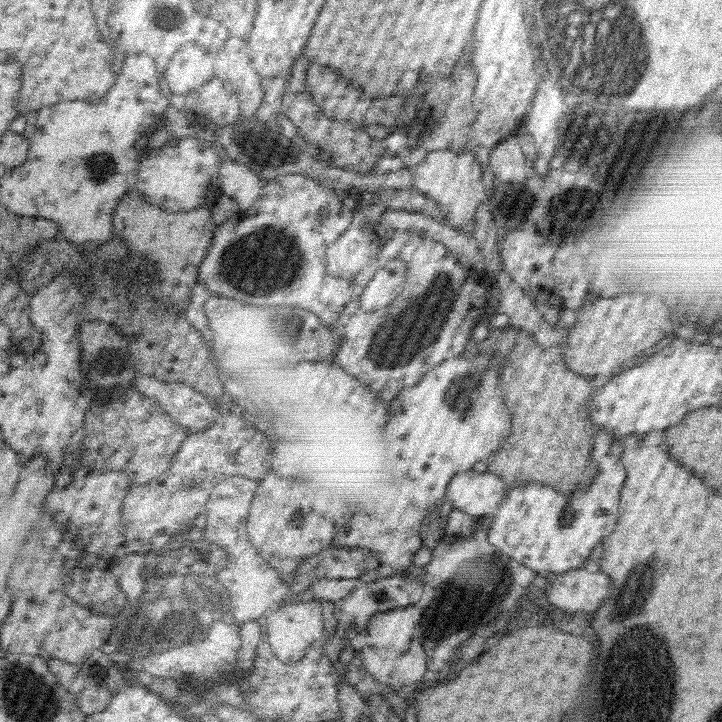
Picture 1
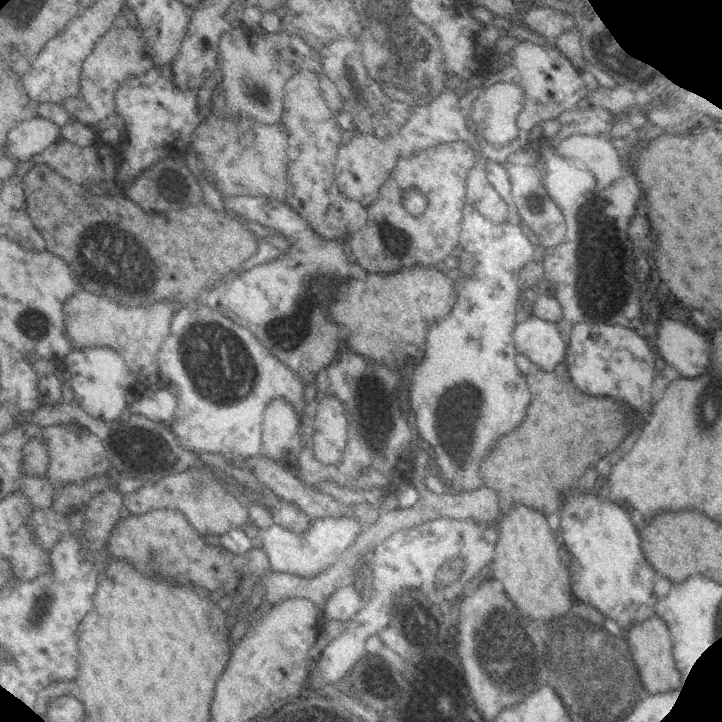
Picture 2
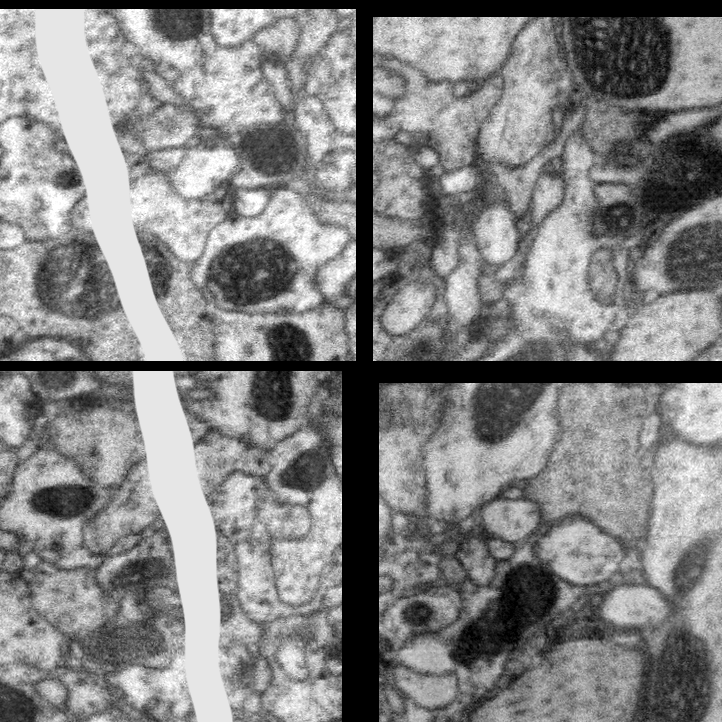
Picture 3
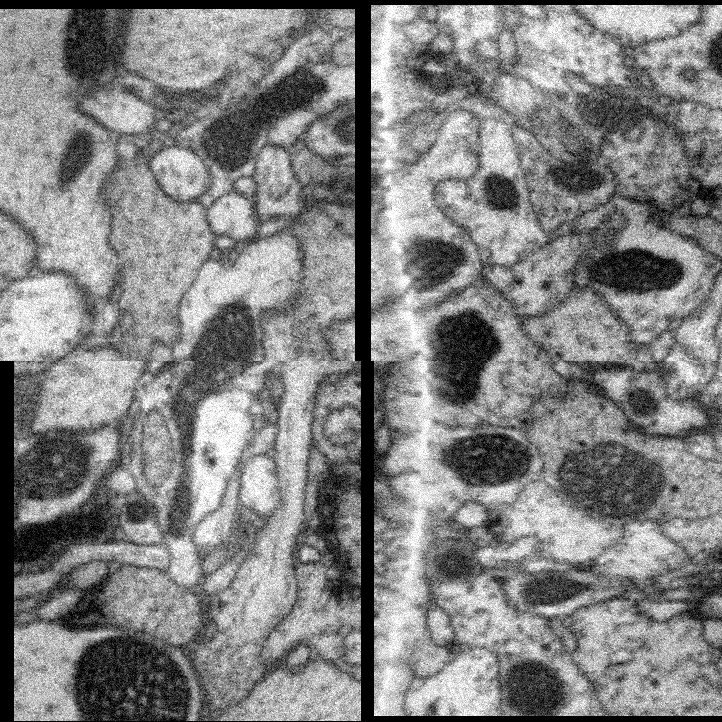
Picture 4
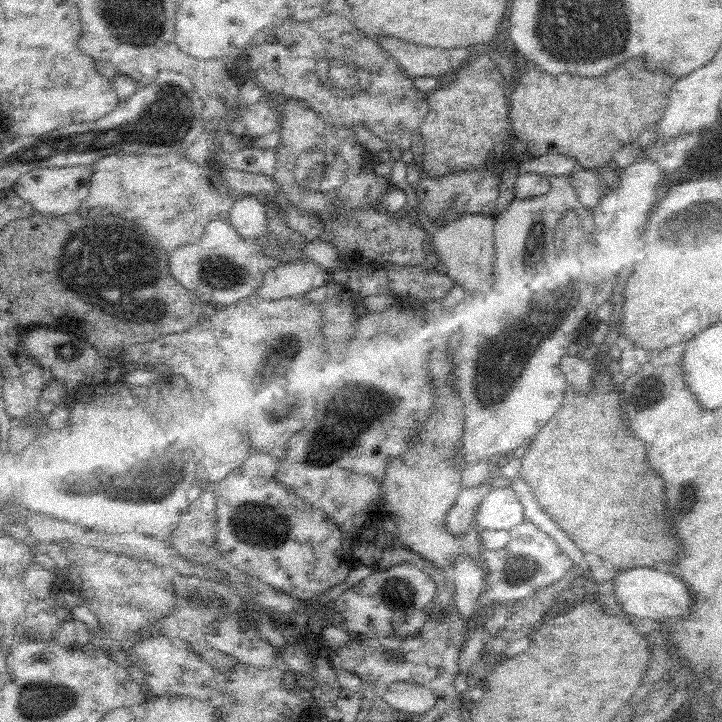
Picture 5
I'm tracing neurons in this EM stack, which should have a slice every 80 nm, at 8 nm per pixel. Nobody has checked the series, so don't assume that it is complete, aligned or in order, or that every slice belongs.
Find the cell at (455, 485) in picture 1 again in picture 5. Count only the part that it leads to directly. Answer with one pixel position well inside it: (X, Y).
(501, 510)

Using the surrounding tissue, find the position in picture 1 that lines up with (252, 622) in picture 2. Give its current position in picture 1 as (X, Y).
(459, 96)

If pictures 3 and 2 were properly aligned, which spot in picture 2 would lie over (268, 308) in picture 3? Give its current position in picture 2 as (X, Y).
(252, 344)

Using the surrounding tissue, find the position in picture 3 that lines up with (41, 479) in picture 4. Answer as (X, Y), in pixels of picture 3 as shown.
(721, 236)

